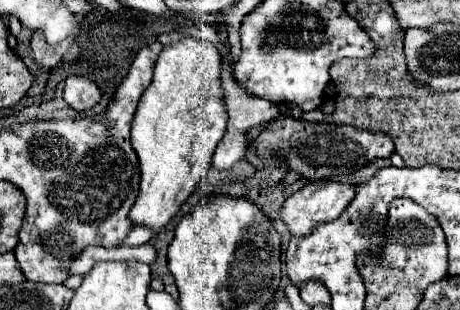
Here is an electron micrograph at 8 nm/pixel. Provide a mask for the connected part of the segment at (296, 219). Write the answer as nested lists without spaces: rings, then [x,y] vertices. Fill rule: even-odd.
[[[313,182],[303,186],[283,202],[279,210],[279,218],[285,222],[291,236],[303,238],[309,236],[309,232],[313,232],[317,224],[327,224],[337,220],[341,212],[347,208],[347,204],[353,200],[353,196],[355,196],[355,186],[345,186],[337,182]]]

